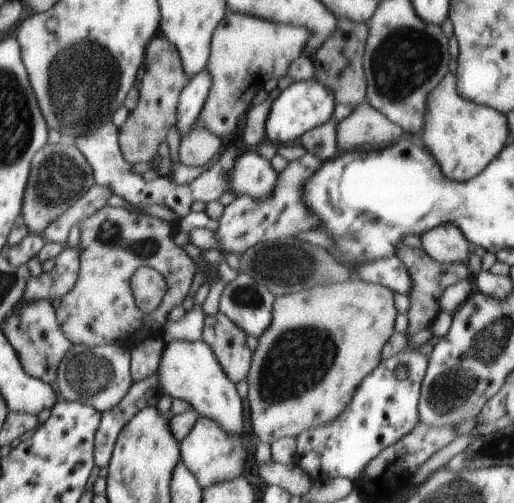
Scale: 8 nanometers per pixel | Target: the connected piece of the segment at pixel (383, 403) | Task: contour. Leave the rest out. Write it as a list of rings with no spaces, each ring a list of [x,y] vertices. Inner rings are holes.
[[[409,346],[382,360],[359,384],[355,398],[351,398],[347,408],[333,422],[315,426],[313,430],[309,428],[297,436],[295,463],[313,482],[327,482],[335,478],[352,482],[359,480],[371,461],[419,424],[420,391],[428,364],[428,358],[421,350]],[[399,366],[407,366],[407,378],[395,376],[395,368]]]

